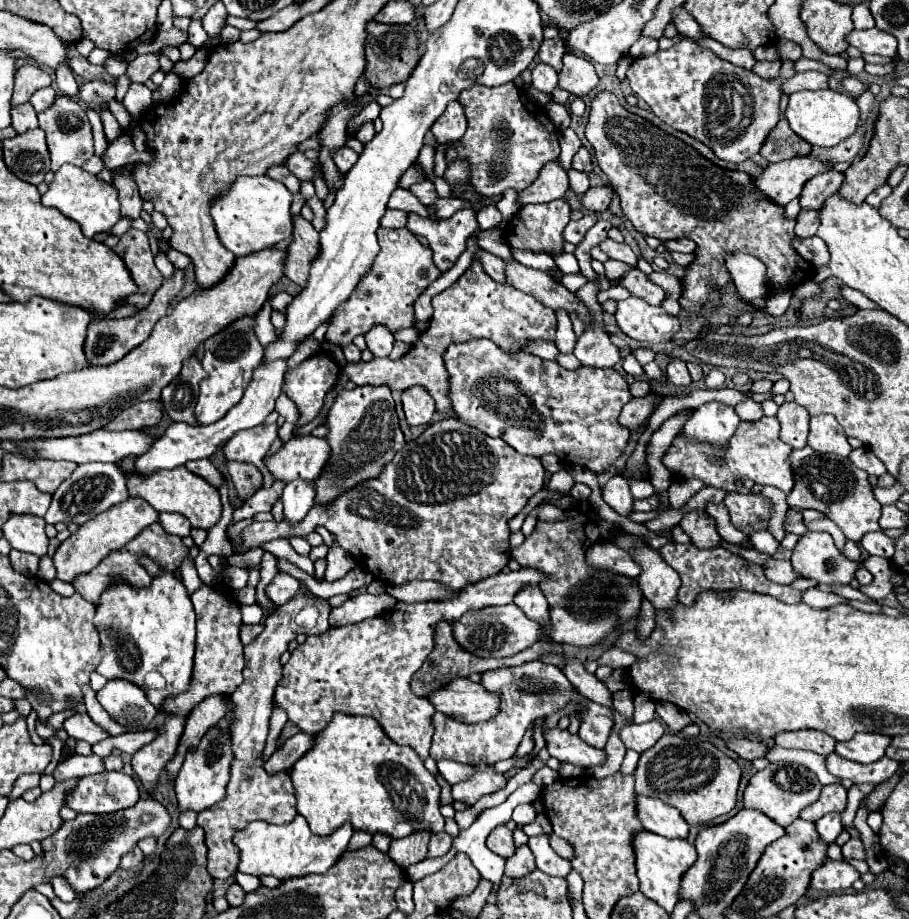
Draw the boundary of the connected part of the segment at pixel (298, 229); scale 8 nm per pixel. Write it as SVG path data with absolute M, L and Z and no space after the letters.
M294 217L294 241L288 247L286 269L284 275L296 285L304 285L308 281L308 265L312 265L312 257L316 257L316 229L304 217Z

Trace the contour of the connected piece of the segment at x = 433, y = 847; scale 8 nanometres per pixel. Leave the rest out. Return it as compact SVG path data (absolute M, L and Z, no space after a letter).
M436 833L428 841L428 855L426 857L430 857L430 859L442 857L450 851L450 847L452 847L452 837L448 833Z

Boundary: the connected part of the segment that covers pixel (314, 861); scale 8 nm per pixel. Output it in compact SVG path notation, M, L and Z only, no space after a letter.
M296 815L286 825L252 821L244 829L240 829L232 841L240 849L240 863L238 863L240 873L248 873L254 877L272 875L272 877L278 877L280 881L286 881L294 877L312 875L312 873L326 873L346 851L350 837L352 837L352 827L348 823L336 829L332 835L320 837L310 831L302 815Z

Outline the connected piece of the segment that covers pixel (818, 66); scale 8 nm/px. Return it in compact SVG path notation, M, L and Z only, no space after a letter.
M801 57L795 62L794 69L796 72L805 72L808 70L816 70L823 72L827 76L830 76L835 71L824 65L822 62L811 60L805 57Z

